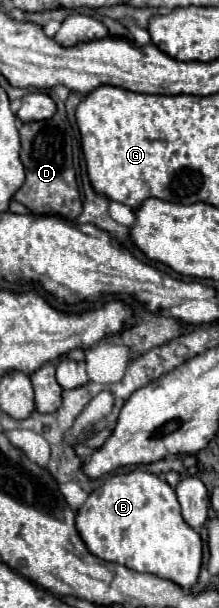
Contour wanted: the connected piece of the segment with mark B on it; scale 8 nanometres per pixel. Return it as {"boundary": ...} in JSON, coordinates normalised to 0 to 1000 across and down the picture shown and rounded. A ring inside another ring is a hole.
{"boundary":[[[626,771],[598,778],[516,781],[461,801],[443,801],[397,817],[397,824],[361,834],[352,873],[361,873],[370,887],[388,890],[397,903],[452,919],[571,929],[635,942],[699,942],[717,949],[744,949],[744,952],[772,952],[772,956],[826,962],[836,969],[872,969],[900,959],[909,936],[918,936],[918,916],[927,916],[918,883],[900,873],[863,870],[863,863],[845,863],[799,808],[772,801],[763,791],[744,791],[708,778]]]}

